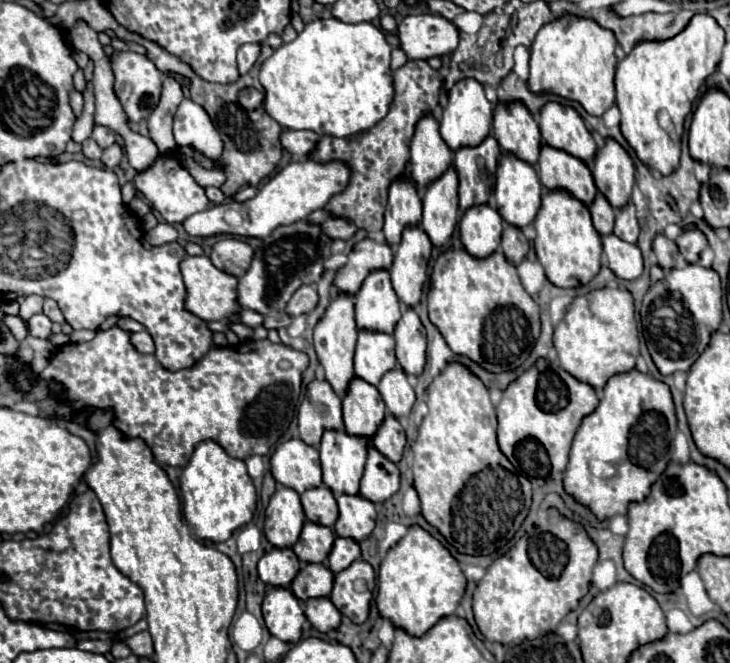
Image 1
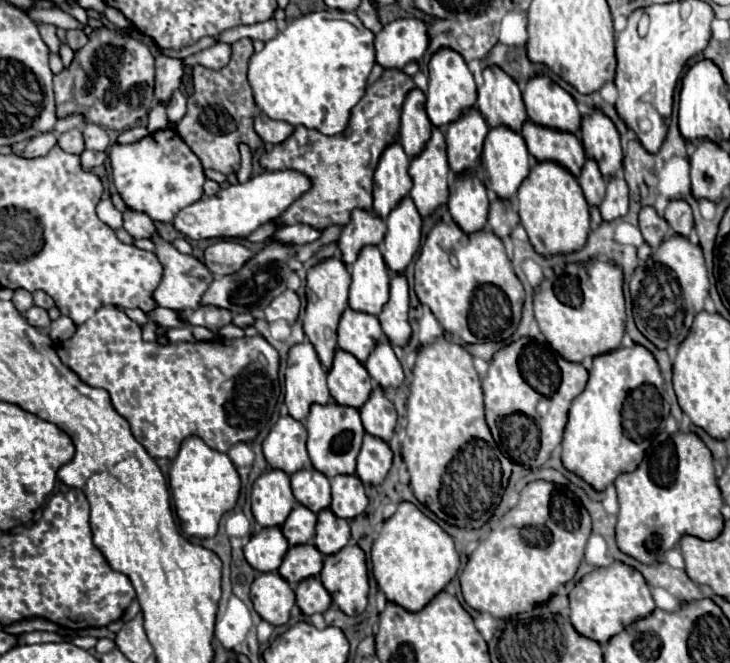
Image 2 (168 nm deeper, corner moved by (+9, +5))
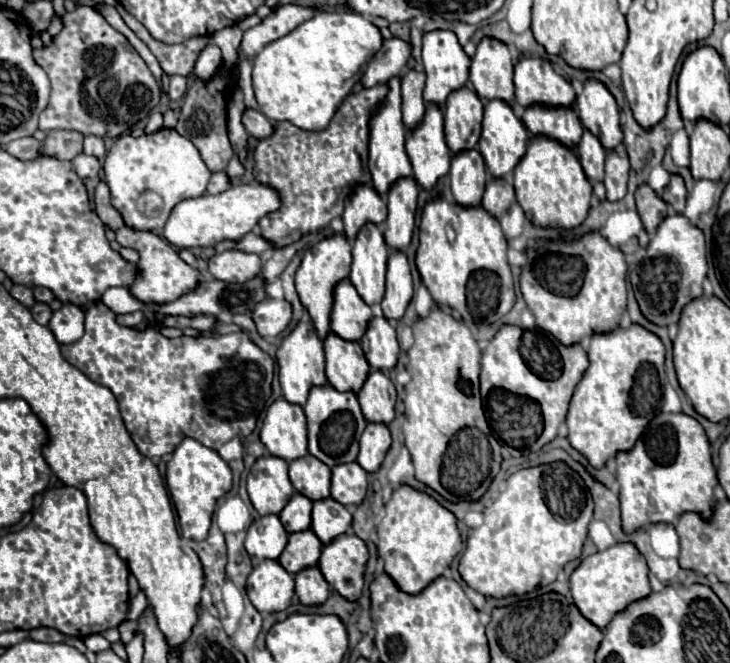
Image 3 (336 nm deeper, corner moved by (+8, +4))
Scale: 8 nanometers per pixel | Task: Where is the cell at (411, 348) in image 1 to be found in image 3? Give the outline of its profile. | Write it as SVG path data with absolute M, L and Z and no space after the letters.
M394 251L388 259L386 295L382 299L382 311L388 321L400 321L412 299L410 265L402 251Z

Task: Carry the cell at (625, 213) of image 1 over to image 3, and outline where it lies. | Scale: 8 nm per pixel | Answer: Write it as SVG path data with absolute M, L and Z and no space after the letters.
M608 151L606 153L604 185L606 185L606 199L608 201L620 201L626 195L628 171L630 171L628 157L620 155L618 151Z

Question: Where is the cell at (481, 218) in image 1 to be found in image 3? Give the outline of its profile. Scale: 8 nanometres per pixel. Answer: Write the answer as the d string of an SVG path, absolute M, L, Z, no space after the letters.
M476 149L462 151L452 157L450 189L458 205L480 207L482 189L486 189L486 167Z

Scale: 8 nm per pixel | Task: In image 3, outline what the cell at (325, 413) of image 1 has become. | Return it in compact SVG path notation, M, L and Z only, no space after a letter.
M300 321L296 329L288 337L284 337L276 353L276 361L278 361L278 375L280 375L280 387L282 387L284 399L290 401L292 405L304 405L308 391L314 385L326 385L324 349L322 349L322 341L316 335L312 321Z

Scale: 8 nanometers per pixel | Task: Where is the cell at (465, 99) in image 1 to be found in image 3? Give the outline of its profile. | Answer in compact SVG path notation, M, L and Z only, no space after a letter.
M430 31L424 35L424 47L422 47L422 61L426 71L426 87L424 87L424 101L434 103L444 109L446 97L454 89L462 89L468 83L470 77L470 57L460 47L456 35L452 31Z

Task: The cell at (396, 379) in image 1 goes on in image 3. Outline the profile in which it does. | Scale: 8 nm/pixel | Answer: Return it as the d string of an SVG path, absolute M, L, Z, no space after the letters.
M374 317L368 325L366 335L360 341L366 361L372 369L390 371L398 363L398 341L396 331L384 317Z

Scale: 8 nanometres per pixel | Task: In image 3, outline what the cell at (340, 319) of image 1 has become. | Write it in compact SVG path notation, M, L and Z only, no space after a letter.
M334 235L310 247L304 253L304 259L296 271L296 291L300 295L304 309L310 313L310 319L320 339L326 339L326 333L330 333L330 305L334 305L334 285L338 285L338 281L344 281L348 277L350 265L352 265L352 243L344 235Z

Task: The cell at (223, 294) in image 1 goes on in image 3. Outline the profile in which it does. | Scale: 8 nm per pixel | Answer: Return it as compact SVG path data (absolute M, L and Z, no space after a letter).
M128 225L120 227L116 231L116 241L122 247L132 247L140 253L140 261L138 261L138 271L142 271L142 275L138 273L130 293L146 303L146 305L166 305L166 301L176 301L178 297L182 297L182 293L190 293L190 289L194 289L194 285L198 285L198 269L194 269L192 265L188 265L186 261L182 261L178 257L178 253L172 249L172 245L158 237L152 231L140 231L140 229L132 229Z

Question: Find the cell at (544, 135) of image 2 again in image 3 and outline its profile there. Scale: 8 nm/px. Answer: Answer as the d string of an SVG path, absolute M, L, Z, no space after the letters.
M532 105L524 111L522 123L534 137L550 137L568 149L578 147L578 141L584 133L578 115L568 107L554 109L544 105Z

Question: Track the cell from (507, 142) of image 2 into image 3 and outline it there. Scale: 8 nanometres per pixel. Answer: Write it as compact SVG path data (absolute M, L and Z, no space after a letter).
M494 99L484 107L484 121L482 121L482 135L478 141L478 151L482 153L486 167L492 177L506 177L510 175L518 161L522 161L526 153L526 145L530 141L530 133L524 123L514 115L512 107L506 101Z

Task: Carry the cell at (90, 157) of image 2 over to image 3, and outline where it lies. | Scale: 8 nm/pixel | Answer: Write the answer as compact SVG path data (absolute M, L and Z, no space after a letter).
M80 153L78 157L74 157L72 165L74 165L76 173L82 179L86 179L86 177L98 177L100 175L100 167L102 167L96 157L90 157L90 155L84 155L84 153Z

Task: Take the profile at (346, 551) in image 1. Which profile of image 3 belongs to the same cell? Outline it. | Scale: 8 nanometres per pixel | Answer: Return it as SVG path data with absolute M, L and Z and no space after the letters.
M332 497L314 501L312 529L324 545L334 541L334 537L346 533L350 525L352 525L352 515L344 505L340 505Z

